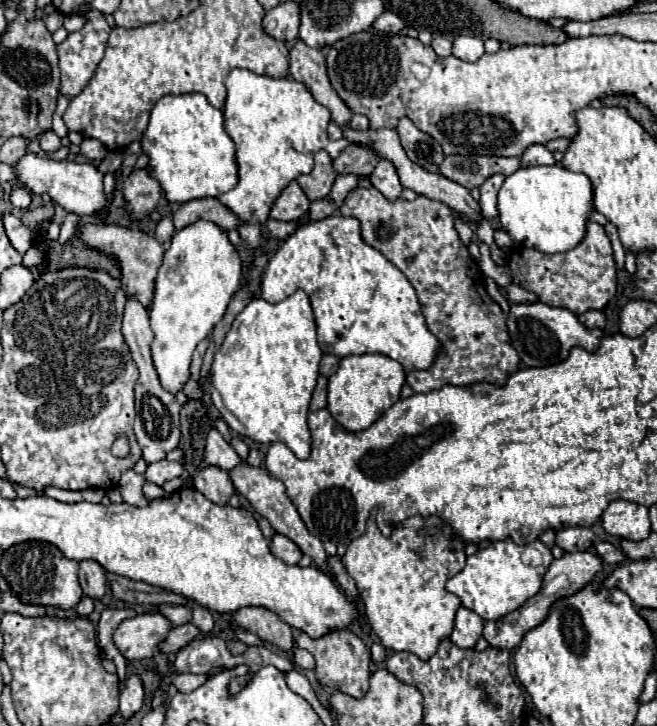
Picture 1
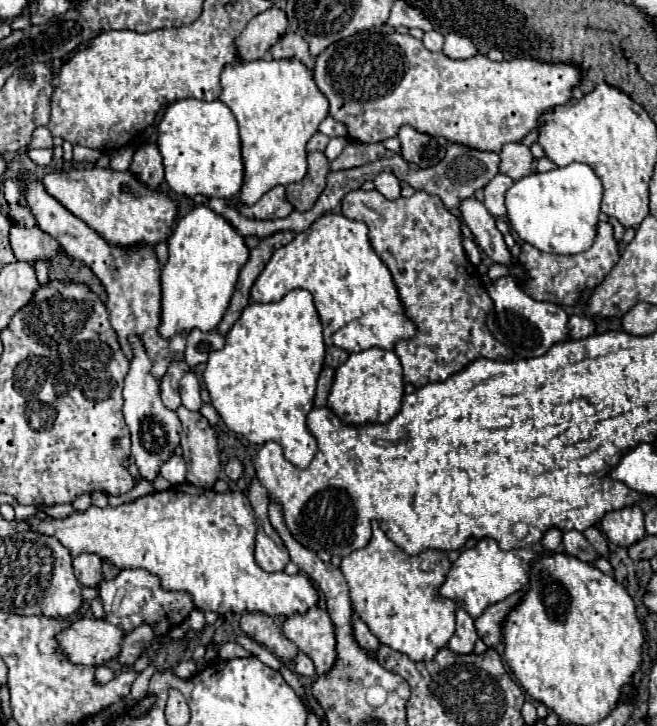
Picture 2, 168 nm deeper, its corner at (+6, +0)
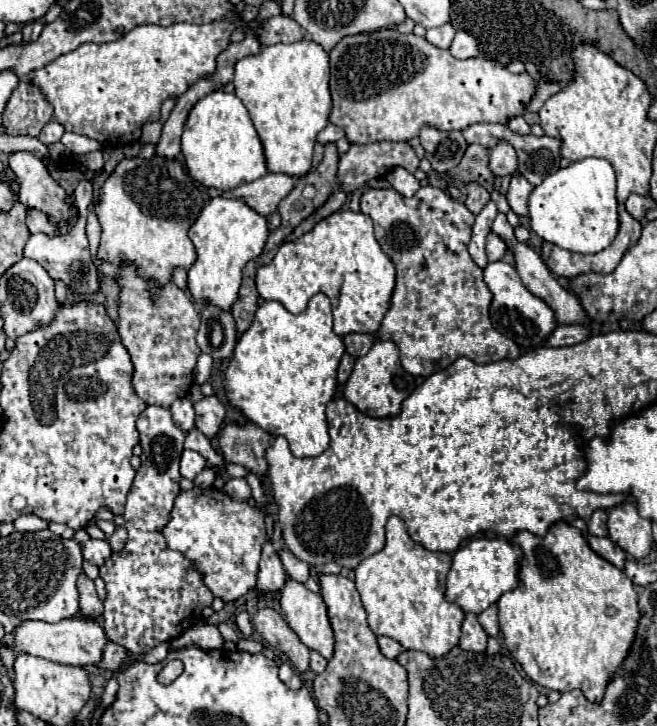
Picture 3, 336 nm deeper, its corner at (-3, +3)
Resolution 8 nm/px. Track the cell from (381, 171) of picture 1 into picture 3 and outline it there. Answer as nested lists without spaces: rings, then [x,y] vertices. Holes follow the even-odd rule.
[[[395,167],[389,175],[387,175],[387,181],[389,185],[399,191],[403,197],[413,197],[417,191],[419,191],[419,181],[403,167]]]

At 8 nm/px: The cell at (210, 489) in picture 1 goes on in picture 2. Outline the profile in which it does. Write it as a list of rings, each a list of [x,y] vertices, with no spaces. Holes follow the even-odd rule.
[[[178,408],[178,418],[182,422],[182,450],[186,460],[186,482],[194,486],[212,488],[222,470],[216,432],[208,426],[200,412],[190,412],[188,408]]]

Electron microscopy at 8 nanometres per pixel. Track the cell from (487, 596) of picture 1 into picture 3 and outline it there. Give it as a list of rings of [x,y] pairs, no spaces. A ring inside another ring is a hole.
[[[475,539],[469,545],[461,547],[453,555],[453,565],[447,573],[447,591],[445,599],[459,605],[465,613],[483,613],[493,605],[503,593],[515,589],[517,571],[519,571],[521,549],[507,543],[505,539]]]

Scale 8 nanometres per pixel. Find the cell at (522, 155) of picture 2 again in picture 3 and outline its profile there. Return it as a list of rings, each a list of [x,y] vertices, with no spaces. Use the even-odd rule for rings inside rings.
[[[499,141],[489,149],[489,169],[495,177],[505,177],[517,171],[517,153],[507,141]]]

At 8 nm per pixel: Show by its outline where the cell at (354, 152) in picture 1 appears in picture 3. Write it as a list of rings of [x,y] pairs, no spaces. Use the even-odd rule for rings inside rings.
[[[377,141],[371,145],[351,145],[351,149],[345,155],[341,155],[337,177],[339,177],[341,189],[345,193],[353,193],[359,187],[363,187],[367,181],[385,177],[395,167],[405,167],[411,173],[419,167],[419,159],[407,141],[399,141],[399,143],[397,141]]]

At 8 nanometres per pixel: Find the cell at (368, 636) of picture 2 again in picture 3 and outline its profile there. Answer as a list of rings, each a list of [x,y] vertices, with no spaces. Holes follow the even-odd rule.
[[[379,637],[379,647],[387,659],[397,659],[401,653],[405,653],[405,649],[395,639],[389,637]]]

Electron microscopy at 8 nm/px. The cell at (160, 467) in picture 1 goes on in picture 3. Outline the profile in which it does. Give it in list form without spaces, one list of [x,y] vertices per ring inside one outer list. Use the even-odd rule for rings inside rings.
[[[183,451],[181,455],[181,475],[187,479],[195,479],[203,469],[207,461],[197,453],[197,451]]]

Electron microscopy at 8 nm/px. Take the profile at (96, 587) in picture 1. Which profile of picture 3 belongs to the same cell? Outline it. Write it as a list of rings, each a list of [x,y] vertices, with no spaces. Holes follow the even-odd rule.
[[[89,539],[89,541],[83,545],[83,557],[101,567],[101,565],[105,563],[105,559],[111,557],[111,547],[109,547],[107,541]]]

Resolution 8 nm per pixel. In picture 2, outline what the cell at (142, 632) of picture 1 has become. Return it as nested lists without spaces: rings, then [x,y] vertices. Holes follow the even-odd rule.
[[[82,618],[74,620],[58,640],[62,652],[74,664],[102,666],[118,656],[124,636],[126,632],[106,620]]]

